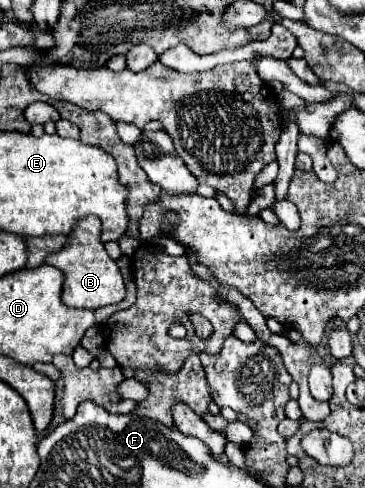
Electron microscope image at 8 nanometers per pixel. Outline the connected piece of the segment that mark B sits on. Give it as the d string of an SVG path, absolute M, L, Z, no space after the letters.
M84 216L78 220L78 226L70 234L70 240L64 246L64 250L50 254L50 258L46 258L46 264L60 268L66 276L64 288L62 288L62 302L66 302L66 306L96 310L124 300L124 294L126 294L124 278L120 274L116 260L112 260L106 254L104 244L100 240L100 232L102 232L102 224L98 222L98 218Z

